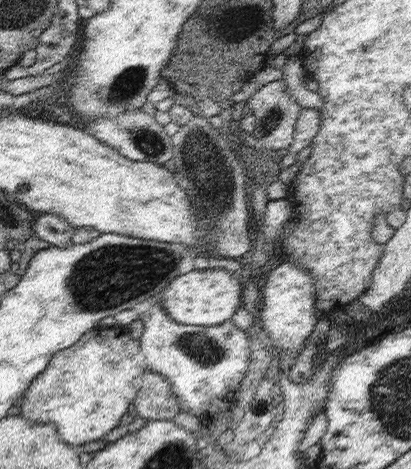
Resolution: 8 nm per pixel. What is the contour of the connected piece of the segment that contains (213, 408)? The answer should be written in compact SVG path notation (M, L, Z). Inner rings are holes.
M161 302L142 313L140 320L144 323L144 333L138 342L146 358L147 368L170 382L180 413L195 414L199 425L208 425L212 420L216 420L216 414L234 406L236 390L248 372L250 340L246 331L237 328L231 319L212 327L180 324L168 316Z

